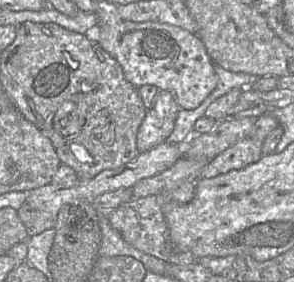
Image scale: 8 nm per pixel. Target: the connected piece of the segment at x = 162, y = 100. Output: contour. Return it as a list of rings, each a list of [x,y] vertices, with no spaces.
[[[159,91],[152,106],[147,109],[138,130],[139,153],[149,151],[167,140],[175,127],[180,109],[175,95],[171,91]]]

